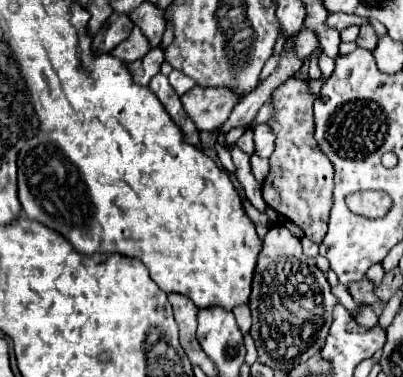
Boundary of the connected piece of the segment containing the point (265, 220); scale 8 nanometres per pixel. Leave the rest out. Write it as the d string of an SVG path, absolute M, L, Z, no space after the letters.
M242 202L244 204L244 208L246 208L246 214L252 218L252 222L254 224L262 224L262 226L270 226L270 218L268 218L268 214L264 214L264 212L258 212L250 202Z

